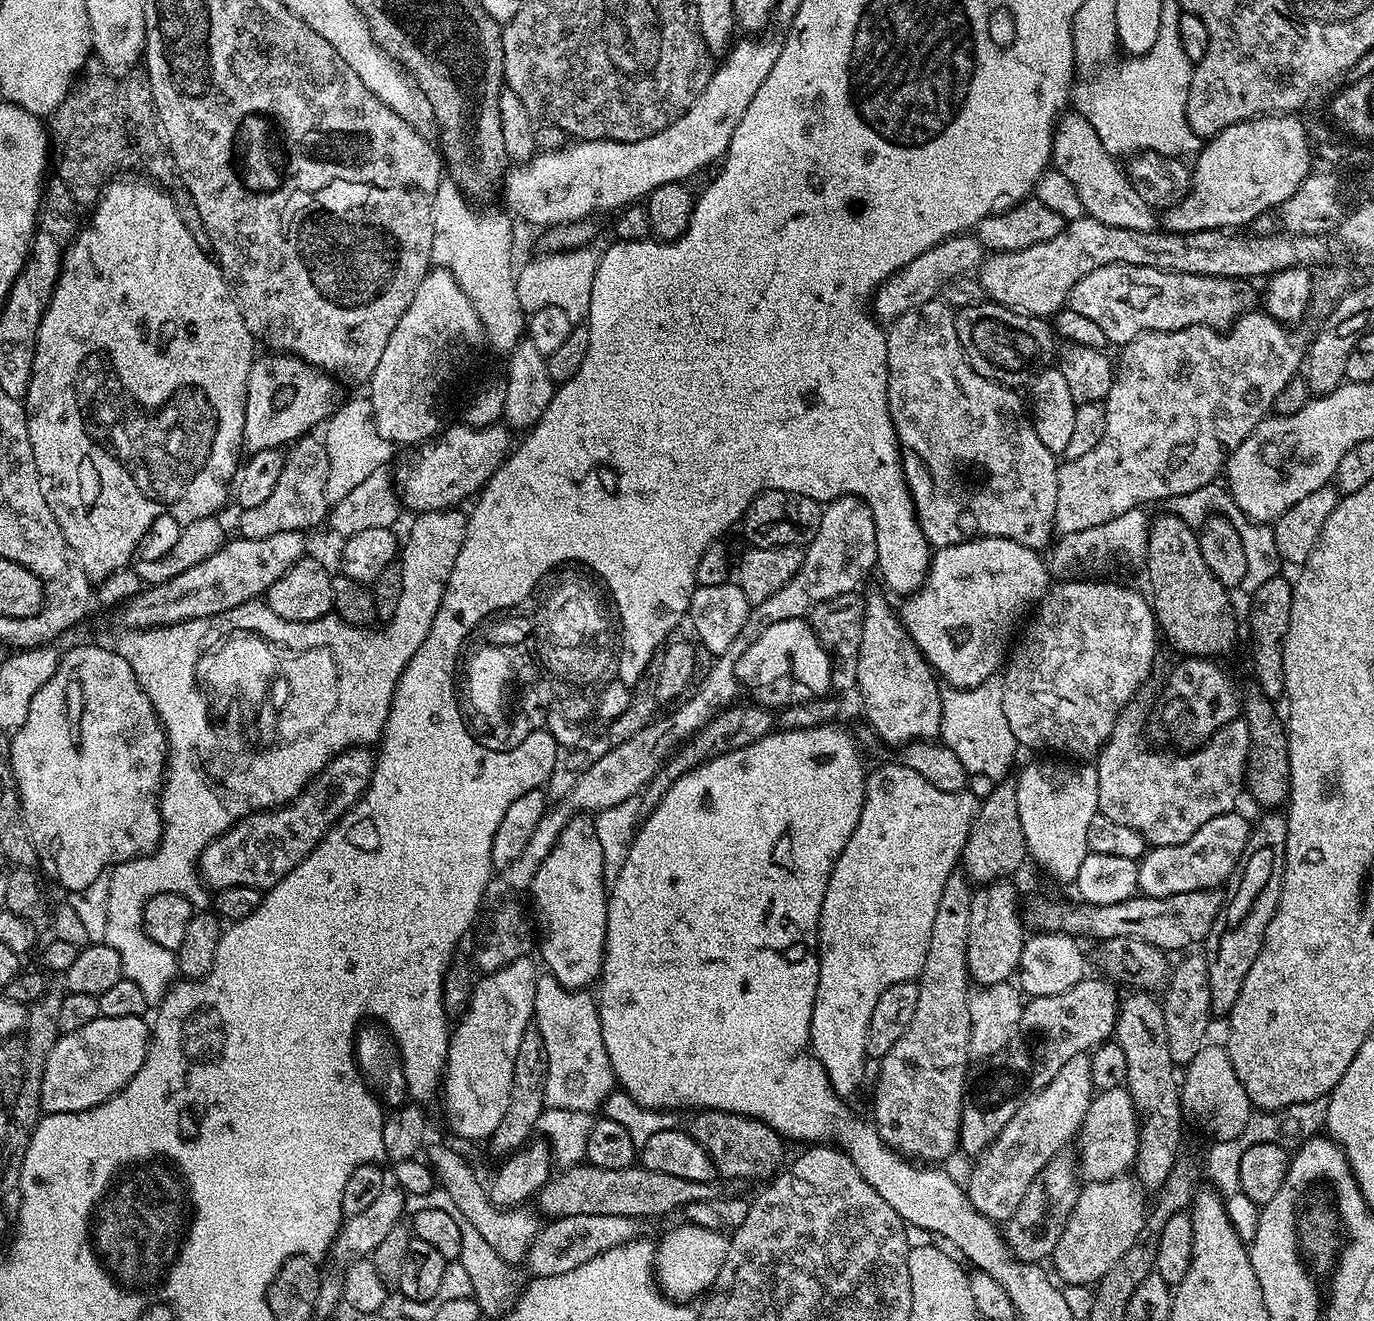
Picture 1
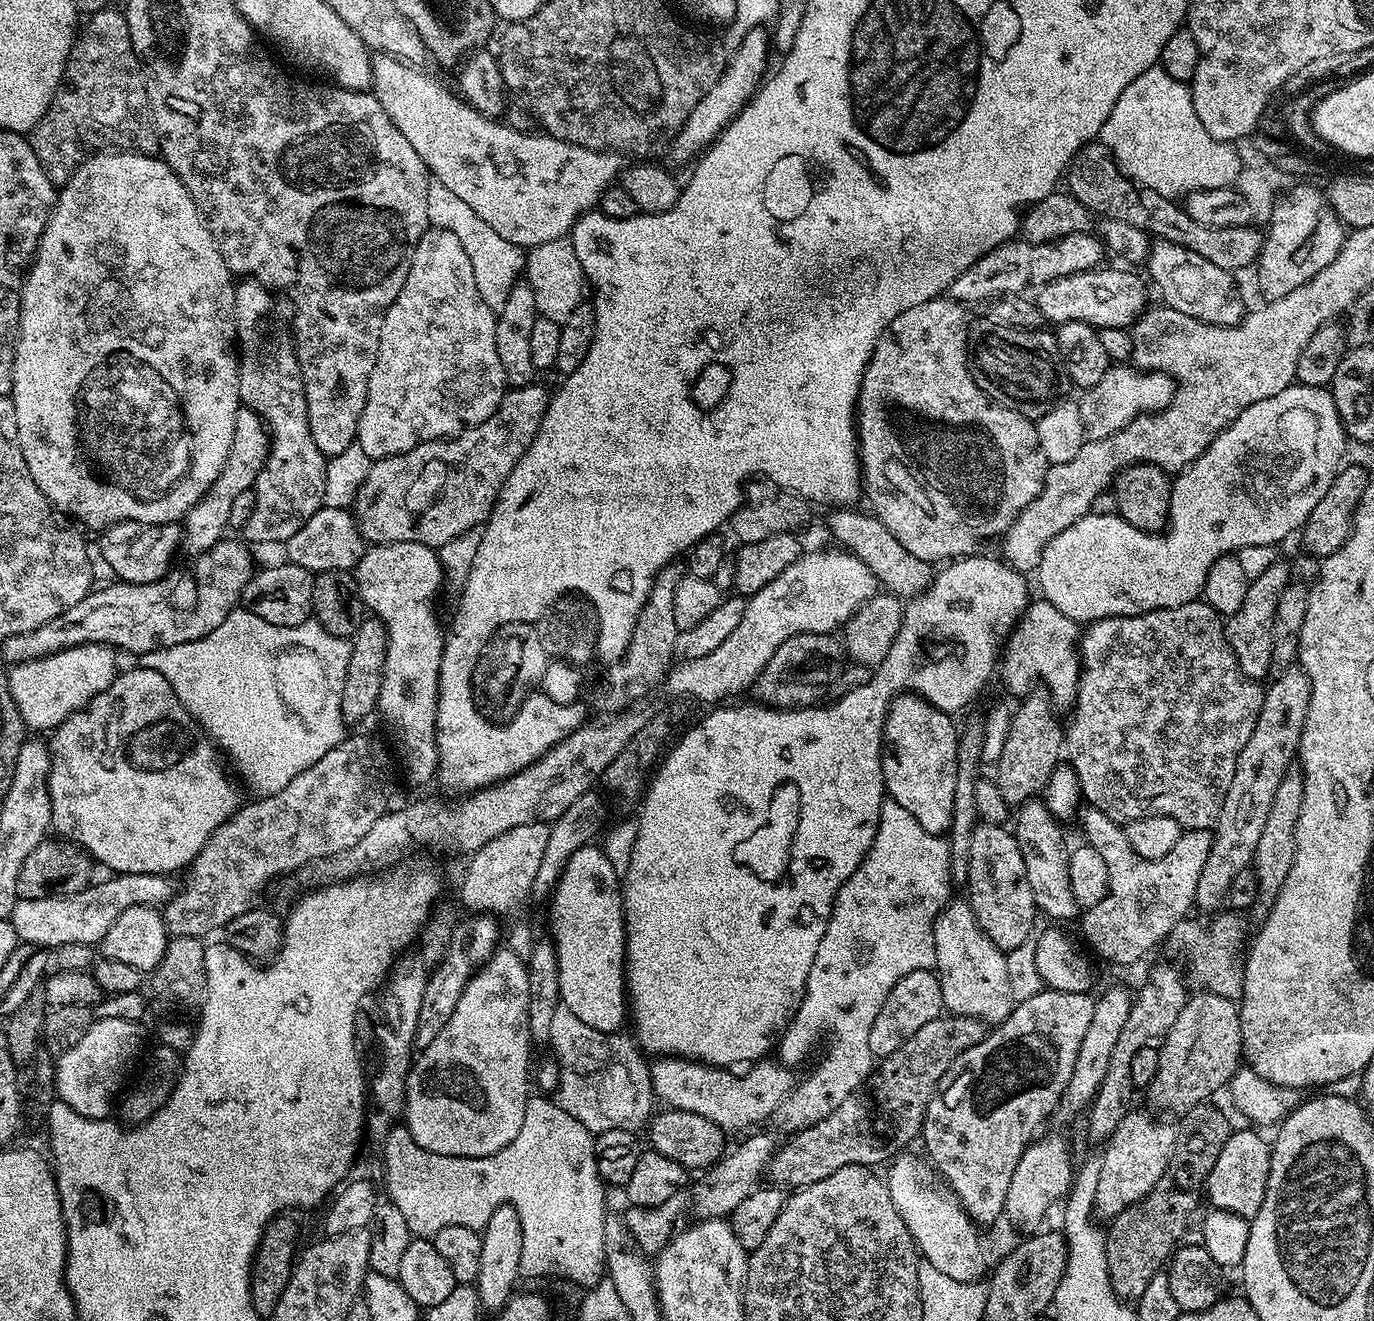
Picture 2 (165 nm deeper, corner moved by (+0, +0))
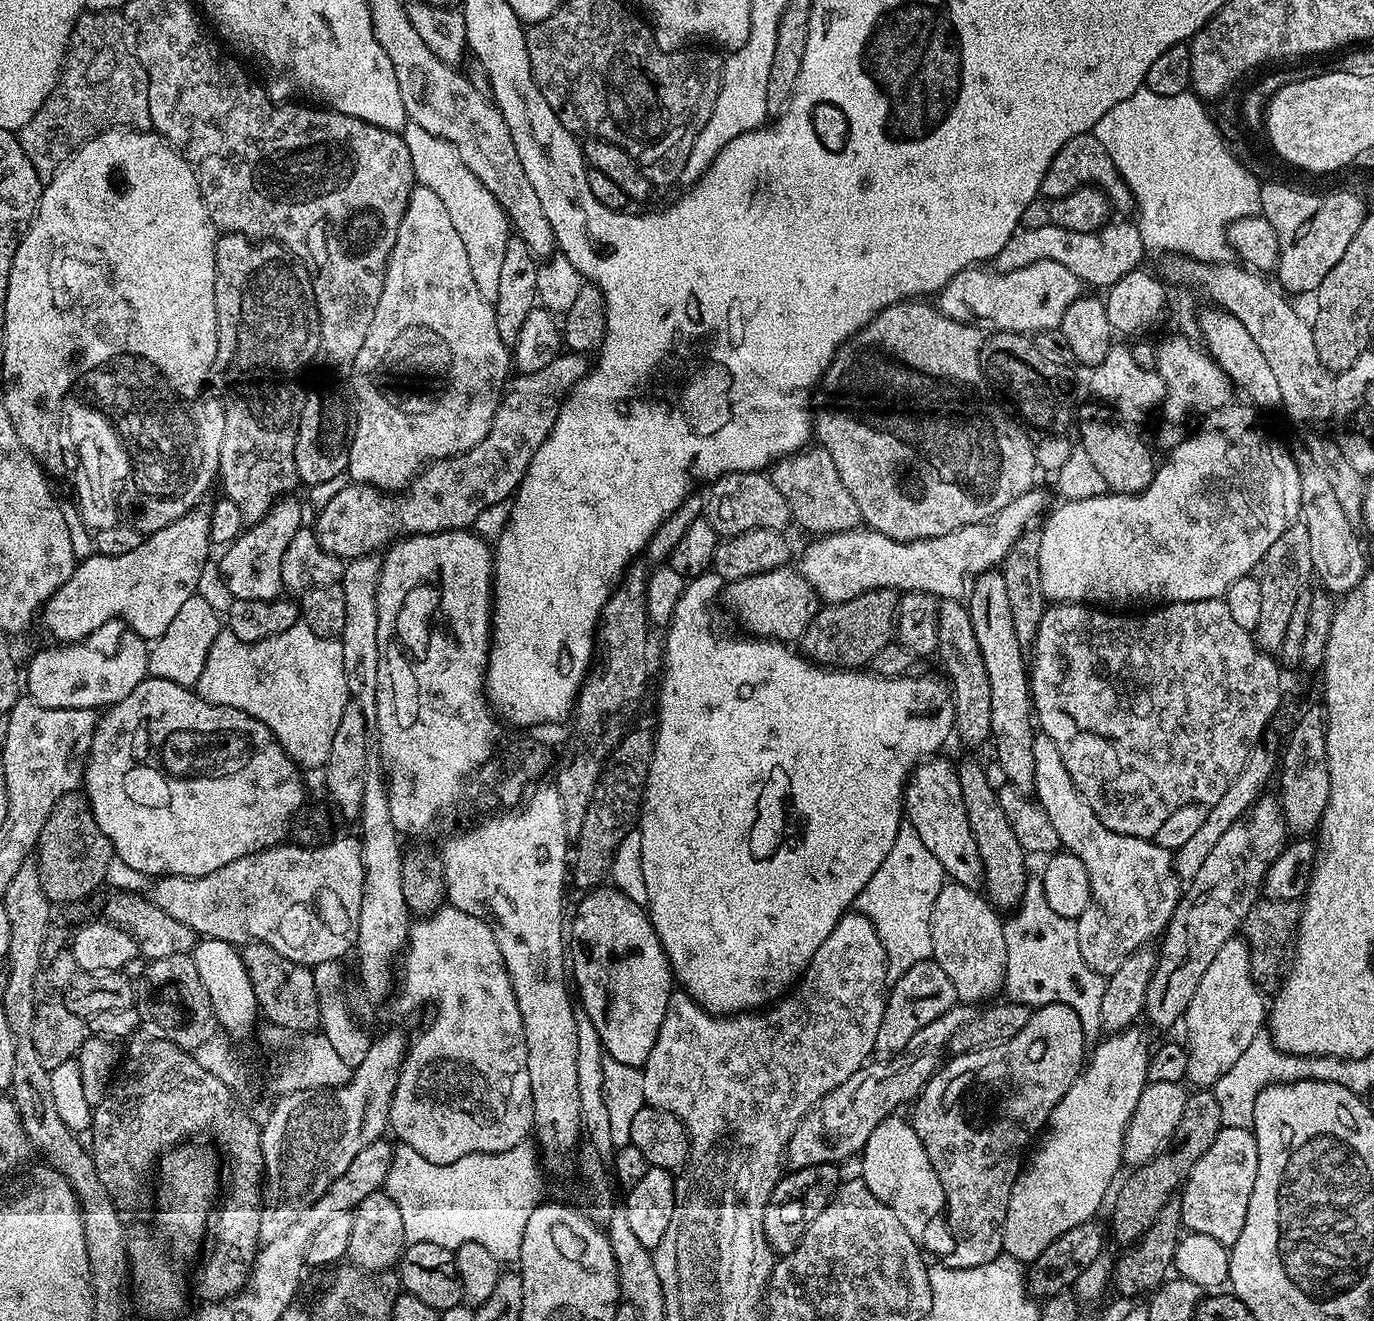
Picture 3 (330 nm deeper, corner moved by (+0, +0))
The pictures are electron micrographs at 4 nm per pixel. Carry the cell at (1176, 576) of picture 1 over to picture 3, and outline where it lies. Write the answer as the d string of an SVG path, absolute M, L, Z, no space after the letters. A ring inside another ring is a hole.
M1092 416L1080 424L1079 443L1090 454L1090 462L1098 469L1098 474L1106 478L1108 492L1117 496L1138 494L1150 486L1158 467L1157 457L1152 457L1148 444L1139 436L1135 427L1121 422L1119 419L1103 420L1100 416Z

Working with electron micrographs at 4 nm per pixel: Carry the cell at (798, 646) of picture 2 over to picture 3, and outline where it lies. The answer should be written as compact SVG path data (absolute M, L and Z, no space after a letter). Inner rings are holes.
M890 588L870 590L841 604L821 607L810 626L806 626L806 630L801 634L798 641L799 651L812 663L827 666L832 670L871 665L874 654L878 654L882 646L893 643L897 615L898 596Z

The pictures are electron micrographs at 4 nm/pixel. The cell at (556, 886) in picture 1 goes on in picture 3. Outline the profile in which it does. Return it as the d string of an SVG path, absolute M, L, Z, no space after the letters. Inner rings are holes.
M615 886L585 891L570 920L570 976L580 987L578 1003L590 1014L590 1022L594 1022L598 1038L602 1038L606 1056L614 1062L643 1069L650 1050L654 1050L654 1038L658 1038L662 1018L666 1018L666 1002L674 990L674 973L645 905L630 902Z

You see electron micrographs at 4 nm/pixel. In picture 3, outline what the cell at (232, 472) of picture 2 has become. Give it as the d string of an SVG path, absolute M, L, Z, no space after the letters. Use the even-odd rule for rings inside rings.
M201 502L182 514L174 522L162 526L162 530L147 533L134 550L126 554L102 556L94 554L89 560L81 560L76 565L74 574L49 598L42 609L42 620L48 632L56 642L84 642L91 632L96 632L107 620L125 620L127 627L149 642L166 634L170 622L174 622L179 608L186 603L186 598L197 595L200 575L204 572L204 563L208 560L208 551L214 548L210 538L210 518L212 509Z

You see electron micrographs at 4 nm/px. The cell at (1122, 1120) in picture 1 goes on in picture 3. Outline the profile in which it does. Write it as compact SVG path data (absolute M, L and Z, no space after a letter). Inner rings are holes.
M1233 938L1218 946L1214 962L1206 969L1206 974L1190 998L1190 1006L1184 1012L1182 1025L1188 1031L1186 1047L1188 1050L1189 1085L1200 1090L1208 1090L1224 1071L1230 1070L1238 1061L1246 1046L1254 1036L1261 1032L1266 1024L1266 996L1252 978L1252 963L1248 946L1243 939Z

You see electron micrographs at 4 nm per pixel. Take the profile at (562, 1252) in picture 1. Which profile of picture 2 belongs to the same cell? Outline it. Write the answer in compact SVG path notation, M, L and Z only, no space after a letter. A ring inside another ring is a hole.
M760 1132L757 1136L748 1136L733 1152L731 1149L723 1157L724 1184L720 1180L704 1180L701 1184L694 1185L695 1183L693 1183L691 1185L691 1188L693 1187L692 1196L688 1190L681 1190L675 1192L670 1198L666 1198L666 1202L653 1208L629 1207L626 1223L631 1243L639 1248L645 1256L652 1258L669 1244L681 1225L689 1219L687 1216L691 1208L700 1212L696 1214L704 1218L731 1217L732 1211L738 1206L738 1202L742 1202L742 1198L746 1198L751 1192L761 1187L762 1177L765 1175L772 1156L776 1153L777 1147L778 1140L775 1140L768 1132Z

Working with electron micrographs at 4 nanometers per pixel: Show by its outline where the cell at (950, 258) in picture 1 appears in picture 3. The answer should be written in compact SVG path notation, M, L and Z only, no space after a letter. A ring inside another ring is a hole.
M1120 218L1117 224L1109 222L1097 232L1075 232L1062 226L1021 227L1012 235L1010 242L998 250L994 268L998 272L1009 272L1022 270L1024 266L1043 260L1062 262L1062 266L1078 274L1085 285L1093 284L1096 288L1107 290L1127 272L1137 271L1141 267L1140 259L1143 256L1146 256L1146 249L1140 229L1131 219Z

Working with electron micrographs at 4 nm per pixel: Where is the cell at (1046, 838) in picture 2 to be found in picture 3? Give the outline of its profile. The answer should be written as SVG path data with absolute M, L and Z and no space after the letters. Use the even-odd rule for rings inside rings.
M998 570L983 572L976 577L972 592L966 597L974 638L978 642L978 650L982 654L982 662L986 668L986 678L990 680L990 748L996 751L995 763L1002 766L1008 784L1022 793L1031 793L1034 789L1034 713L1032 710L1032 690L1028 686L1030 675L1026 663L1025 649L1021 648L1018 637L1014 635L1014 618L1010 618L1010 601L1006 599L1006 582L1002 582L1002 574Z

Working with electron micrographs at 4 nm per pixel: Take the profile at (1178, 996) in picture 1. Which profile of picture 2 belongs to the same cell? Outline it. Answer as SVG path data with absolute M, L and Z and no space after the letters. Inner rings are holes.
M1293 666L1279 673L1275 679L1272 685L1269 683L1265 687L1262 710L1258 710L1258 722L1254 722L1254 731L1250 733L1246 746L1242 746L1242 754L1238 754L1238 766L1234 770L1230 790L1226 790L1226 802L1222 802L1222 810L1218 810L1216 827L1211 829L1212 844L1209 846L1206 862L1203 863L1202 874L1198 877L1194 905L1195 911L1200 911L1199 915L1204 918L1211 917L1217 910L1225 907L1228 891L1234 878L1242 874L1242 870L1252 867L1254 850L1258 850L1262 830L1266 827L1266 817L1270 814L1270 805L1274 802L1274 793L1278 791L1278 785L1282 783L1286 770L1293 767L1298 756L1302 730L1310 710L1310 694L1312 693L1310 678L1303 668Z

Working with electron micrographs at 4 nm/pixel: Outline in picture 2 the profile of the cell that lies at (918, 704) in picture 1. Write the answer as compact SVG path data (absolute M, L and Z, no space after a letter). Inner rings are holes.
M900 694L892 701L884 723L884 749L882 758L882 778L887 799L898 802L922 826L922 830L930 830L944 834L951 829L952 811L954 810L954 790L958 782L958 727L951 715L938 710L928 700L915 694Z

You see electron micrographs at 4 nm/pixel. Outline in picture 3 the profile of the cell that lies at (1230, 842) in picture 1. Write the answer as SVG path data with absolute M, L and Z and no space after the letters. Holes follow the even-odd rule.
M1037 731L1033 735L1033 748L1034 799L1046 810L1046 818L1050 818L1054 830L1058 830L1061 845L1082 858L1082 866L1090 874L1090 902L1076 920L1079 949L1090 969L1107 978L1130 954L1151 945L1151 940L1155 941L1167 928L1182 891L1174 856L1152 840L1119 836L1109 828L1084 832L1084 820L1095 821L1096 815L1073 786L1058 746L1054 746L1045 732Z

